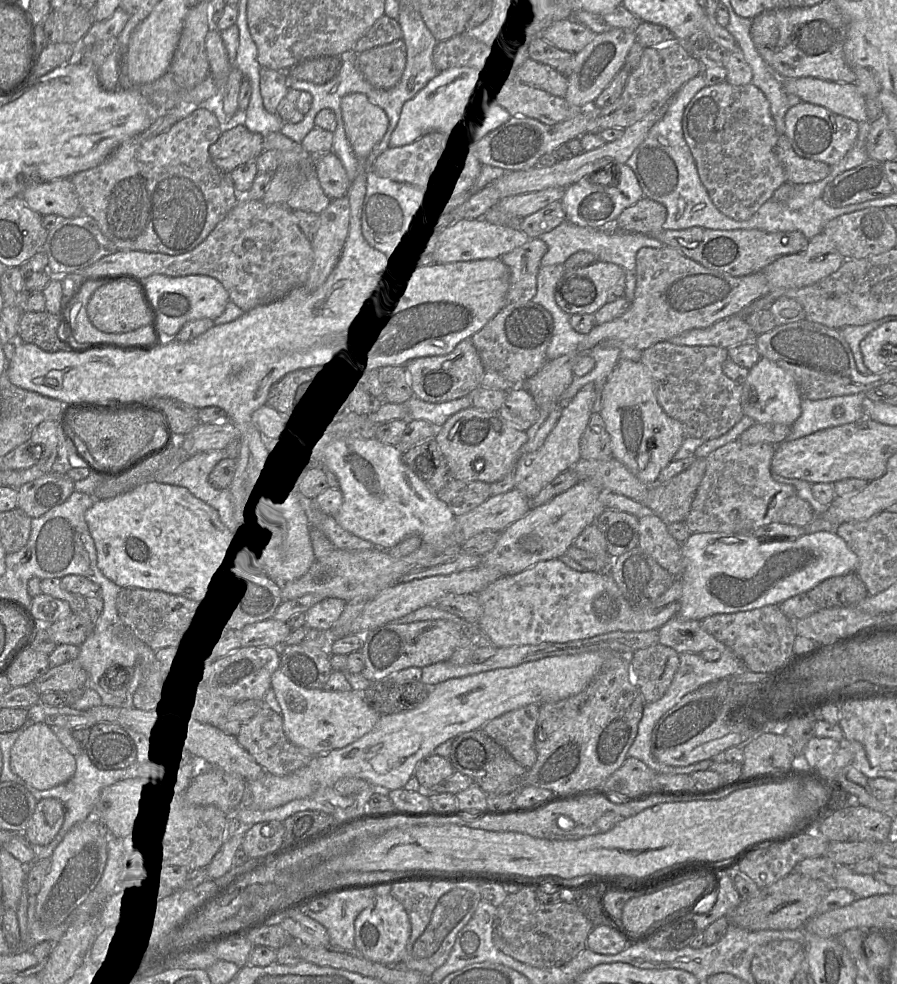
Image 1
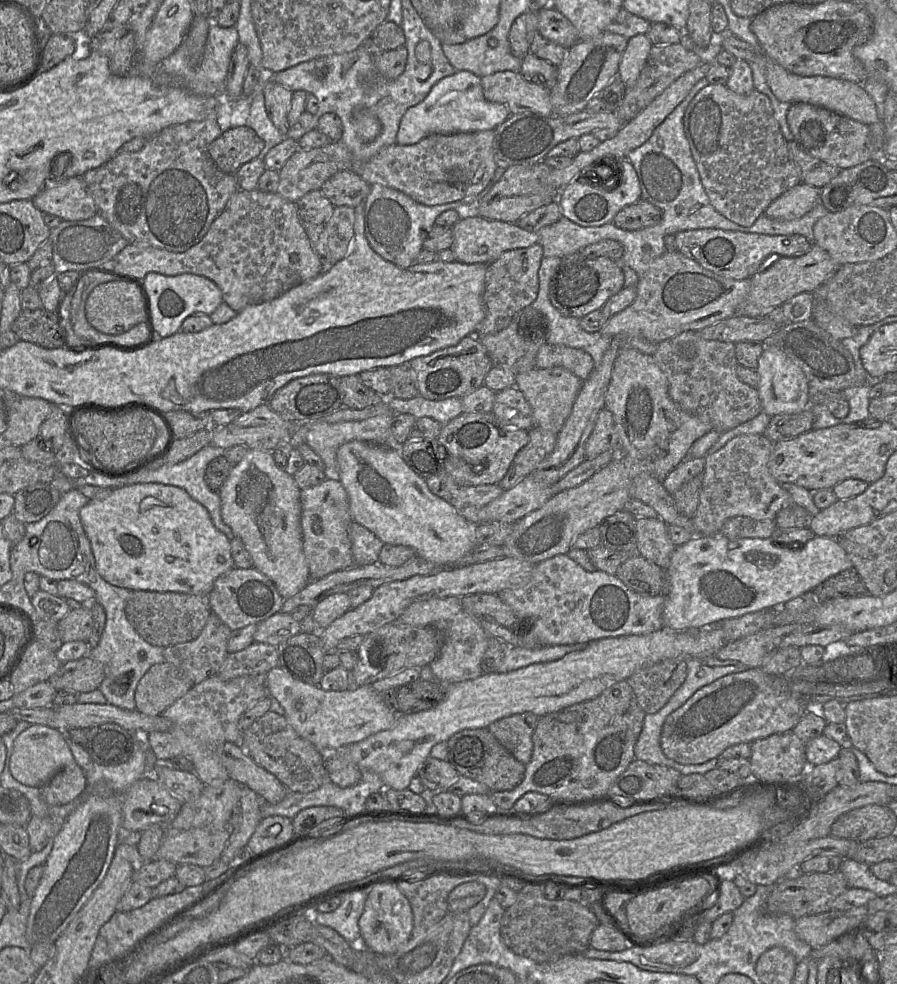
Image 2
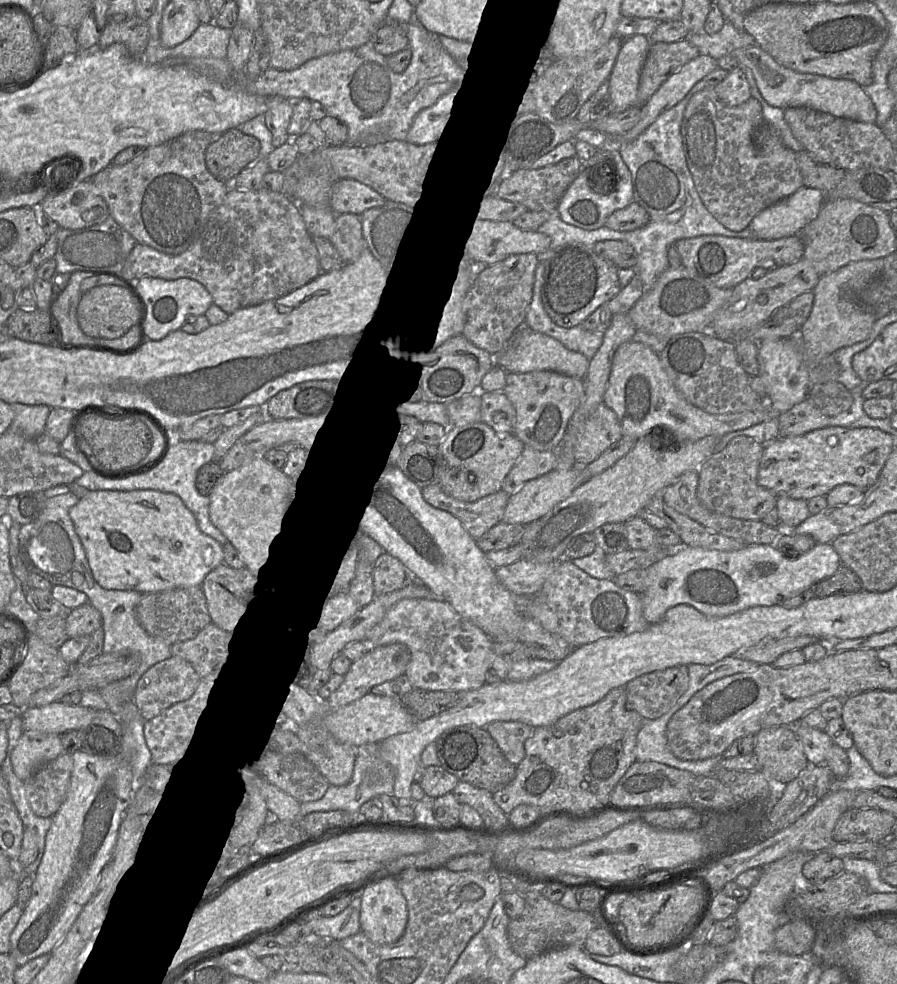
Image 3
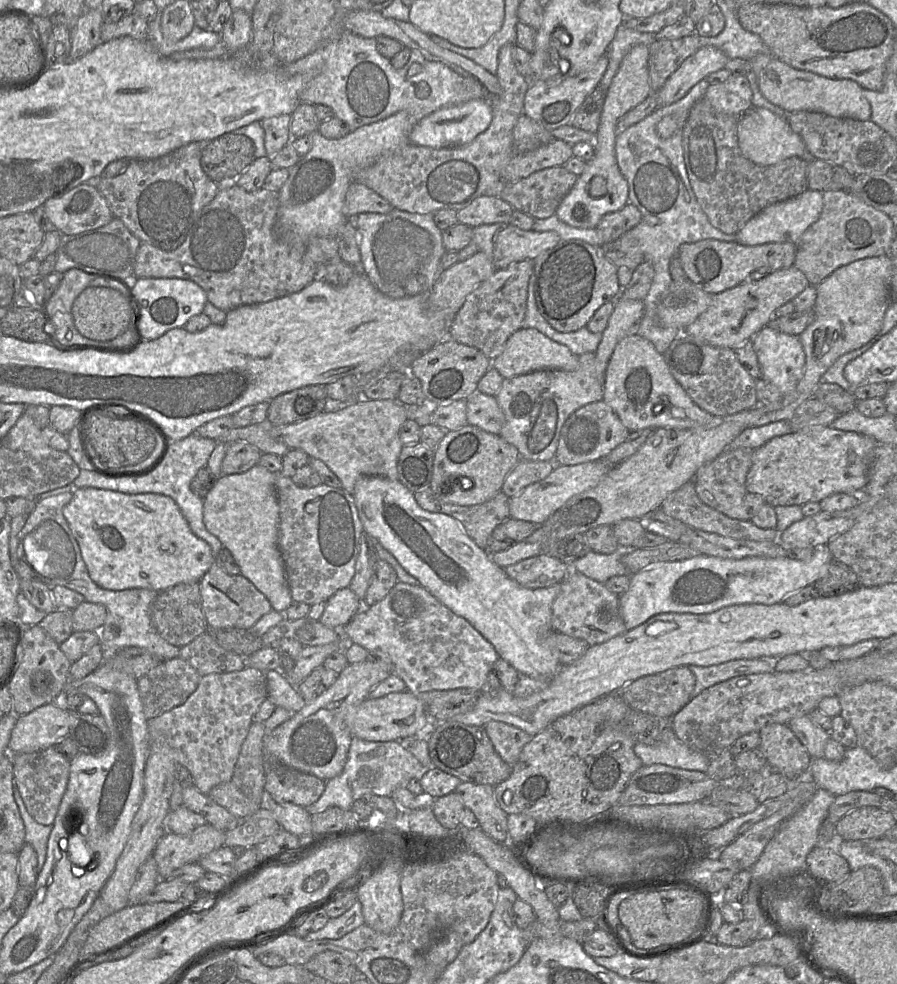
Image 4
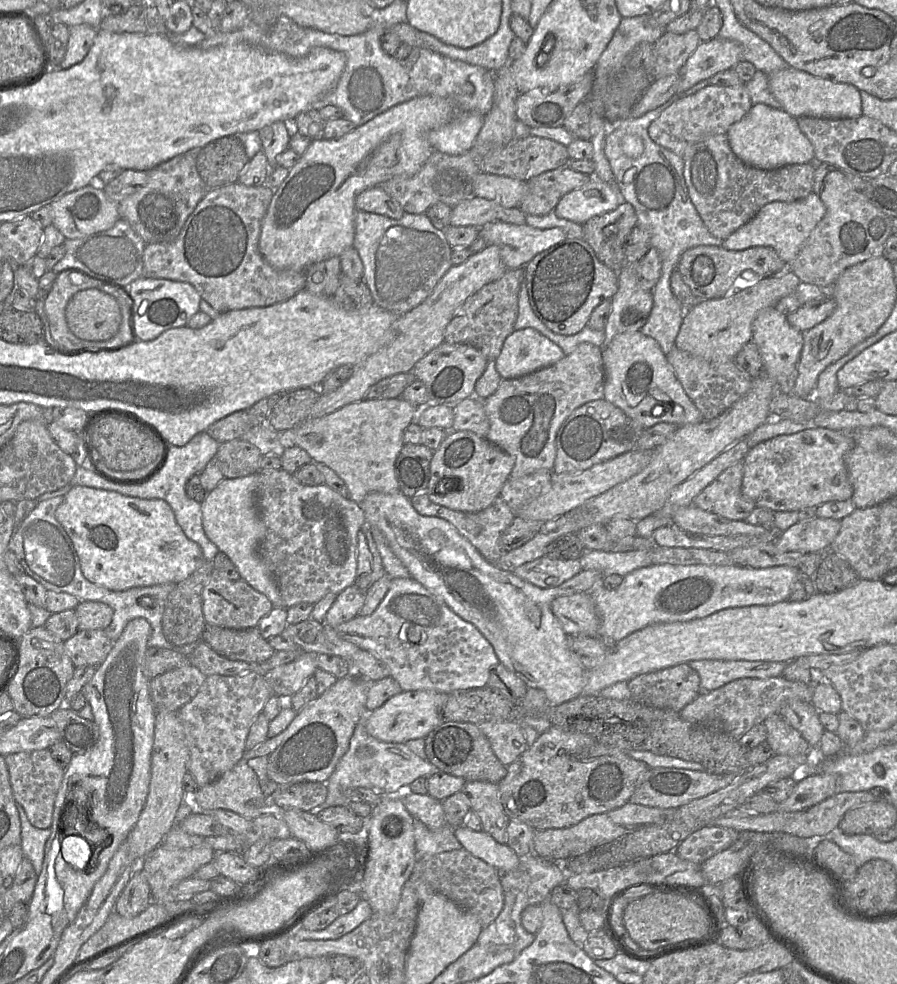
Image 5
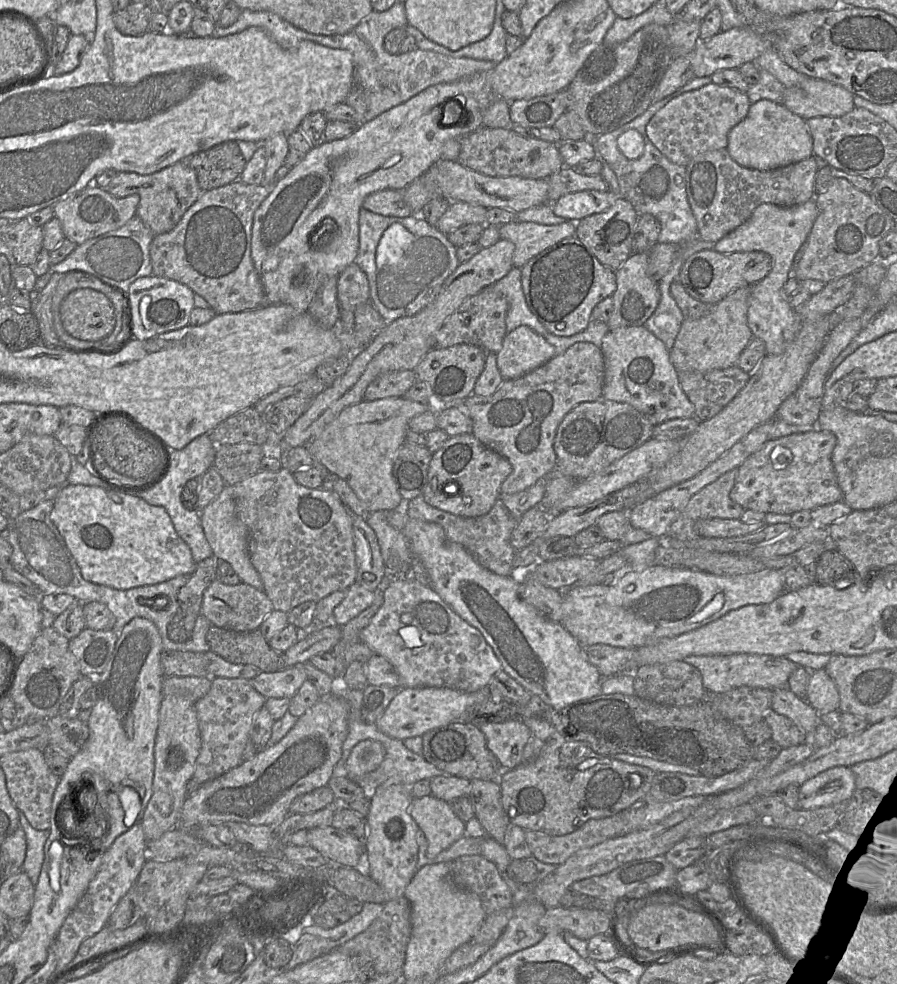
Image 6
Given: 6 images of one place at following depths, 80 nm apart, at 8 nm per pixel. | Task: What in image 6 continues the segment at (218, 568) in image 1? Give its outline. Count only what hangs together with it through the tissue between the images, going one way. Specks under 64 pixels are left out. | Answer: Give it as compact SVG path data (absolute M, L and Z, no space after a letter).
M68 485L53 499L50 519L75 558L82 577L89 582L127 590L154 585L181 575L192 575L197 563L191 550L177 534L167 511L147 503L135 494L125 494L100 486Z

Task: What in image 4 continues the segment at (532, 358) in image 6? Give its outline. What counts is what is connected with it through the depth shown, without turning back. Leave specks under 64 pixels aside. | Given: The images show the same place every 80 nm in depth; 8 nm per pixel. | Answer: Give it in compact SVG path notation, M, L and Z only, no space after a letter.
M521 328L510 336L502 353L492 360L492 366L505 379L538 370L574 371L579 366L579 356L573 354L565 345L551 340L535 328Z

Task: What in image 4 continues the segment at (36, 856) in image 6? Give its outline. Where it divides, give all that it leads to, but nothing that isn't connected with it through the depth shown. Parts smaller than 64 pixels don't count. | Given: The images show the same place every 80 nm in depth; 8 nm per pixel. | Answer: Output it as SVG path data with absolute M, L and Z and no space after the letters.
M13 778L13 796L18 806L20 816L25 827L25 843L32 845L37 854L37 874L42 869L47 852L47 842L52 831L52 826L45 826L37 823L29 814L24 801L17 789Z

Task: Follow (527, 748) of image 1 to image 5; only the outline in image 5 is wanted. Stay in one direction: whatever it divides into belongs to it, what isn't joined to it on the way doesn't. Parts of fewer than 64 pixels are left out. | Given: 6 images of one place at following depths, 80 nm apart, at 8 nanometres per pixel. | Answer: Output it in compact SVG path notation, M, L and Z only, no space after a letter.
M486 722L479 725L491 748L506 767L515 762L528 748L521 725L515 722Z

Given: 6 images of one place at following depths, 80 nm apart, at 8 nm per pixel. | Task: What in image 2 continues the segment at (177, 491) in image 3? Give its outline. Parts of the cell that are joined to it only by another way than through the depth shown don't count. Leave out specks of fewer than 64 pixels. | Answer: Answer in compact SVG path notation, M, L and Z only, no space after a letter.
M209 444L199 450L190 458L173 465L164 465L157 469L143 469L135 474L124 478L108 478L96 473L88 474L85 477L73 481L73 489L79 486L91 485L100 488L118 488L127 485L140 483L159 483L164 485L176 486L184 489L195 501L202 504L209 512L215 527L224 533L231 541L234 538L232 529L224 523L221 517L221 498L218 491L212 490L205 481L205 470L210 461L214 458L224 455L224 451L219 447Z

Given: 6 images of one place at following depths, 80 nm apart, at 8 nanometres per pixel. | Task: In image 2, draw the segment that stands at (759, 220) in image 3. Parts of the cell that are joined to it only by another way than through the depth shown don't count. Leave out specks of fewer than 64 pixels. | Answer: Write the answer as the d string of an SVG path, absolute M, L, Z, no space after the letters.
M799 183L770 203L764 214L773 219L794 220L808 213L817 202L820 202L820 190Z

